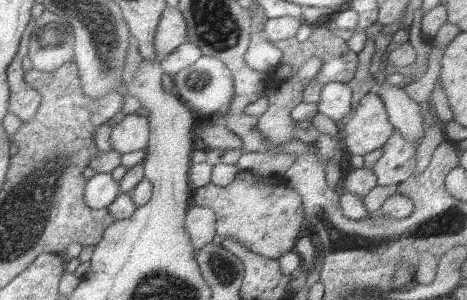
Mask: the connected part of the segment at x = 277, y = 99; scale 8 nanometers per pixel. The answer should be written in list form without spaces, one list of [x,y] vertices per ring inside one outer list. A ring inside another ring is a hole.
[[[312,57],[290,79],[282,81],[280,85],[274,85],[268,91],[266,113],[256,117],[258,121],[254,125],[268,143],[286,143],[294,139],[290,111],[302,103],[302,91],[320,73],[320,67],[322,57]]]

